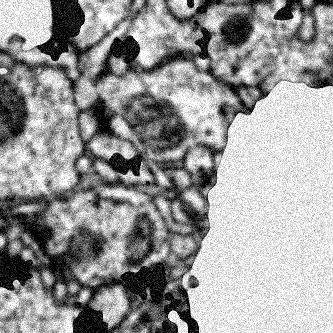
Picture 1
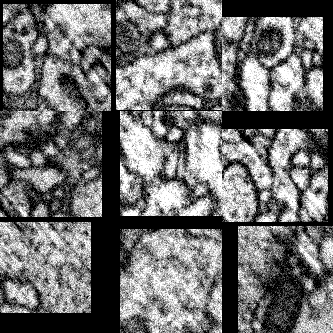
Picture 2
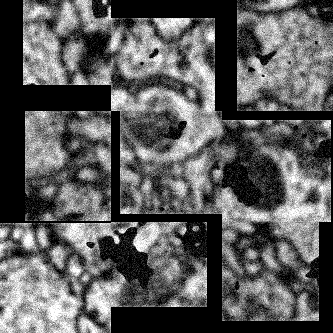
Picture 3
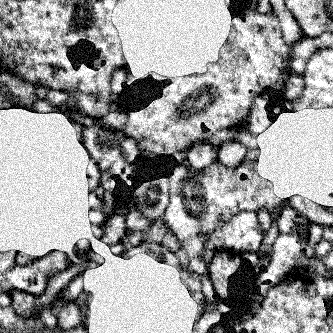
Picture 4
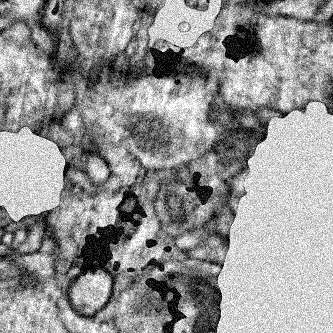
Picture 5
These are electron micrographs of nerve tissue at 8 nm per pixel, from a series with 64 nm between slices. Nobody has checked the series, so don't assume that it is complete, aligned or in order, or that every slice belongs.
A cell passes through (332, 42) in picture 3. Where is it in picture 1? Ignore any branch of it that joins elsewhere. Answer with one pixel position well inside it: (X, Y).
(259, 45)

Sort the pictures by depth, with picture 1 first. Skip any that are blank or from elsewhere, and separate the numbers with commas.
1, 3, 5, 4, 2

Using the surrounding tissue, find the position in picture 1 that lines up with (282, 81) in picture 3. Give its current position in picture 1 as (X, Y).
(271, 72)

